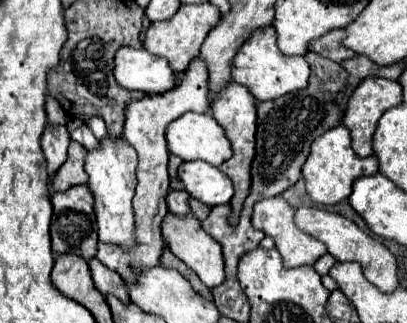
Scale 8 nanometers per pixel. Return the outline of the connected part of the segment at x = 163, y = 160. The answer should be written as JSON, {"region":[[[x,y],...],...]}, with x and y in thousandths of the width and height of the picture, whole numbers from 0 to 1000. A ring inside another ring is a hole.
{"region":[[[472,186],[462,217],[442,235],[437,266],[388,291],[388,297],[359,297],[339,316],[324,316],[310,334],[310,384],[305,384],[305,427],[334,458],[339,471],[339,514],[334,514],[334,601],[324,619],[324,650],[329,650],[329,681],[334,681],[334,737],[339,762],[329,768],[329,786],[319,774],[300,774],[300,762],[241,749],[236,799],[285,836],[295,854],[319,867],[339,836],[359,836],[369,824],[383,824],[393,811],[398,774],[403,774],[403,743],[393,724],[393,687],[403,663],[413,656],[408,644],[408,601],[418,588],[413,563],[413,452],[408,452],[408,421],[403,402],[408,390],[442,365],[452,347],[511,347],[511,217],[496,186]],[[403,619],[403,625],[398,625]]]}

